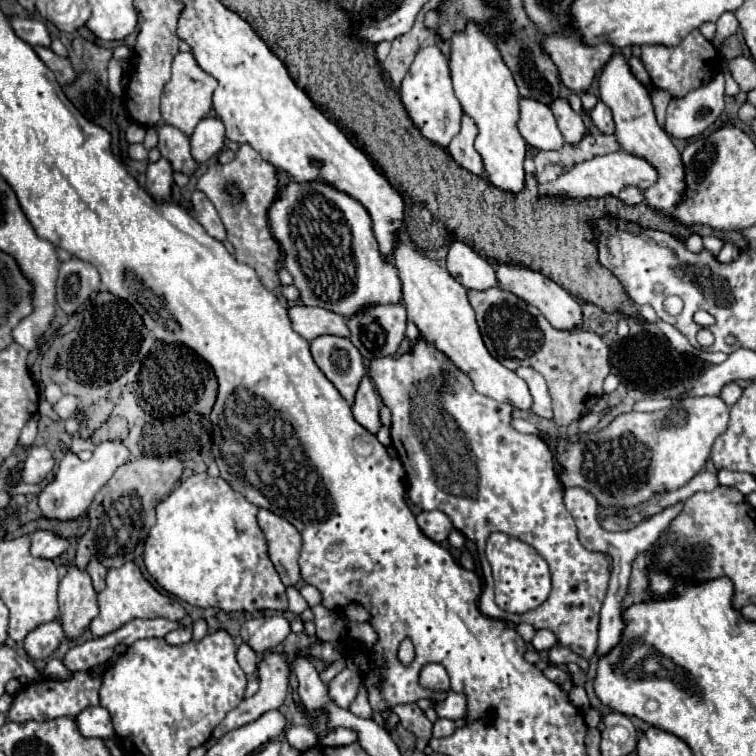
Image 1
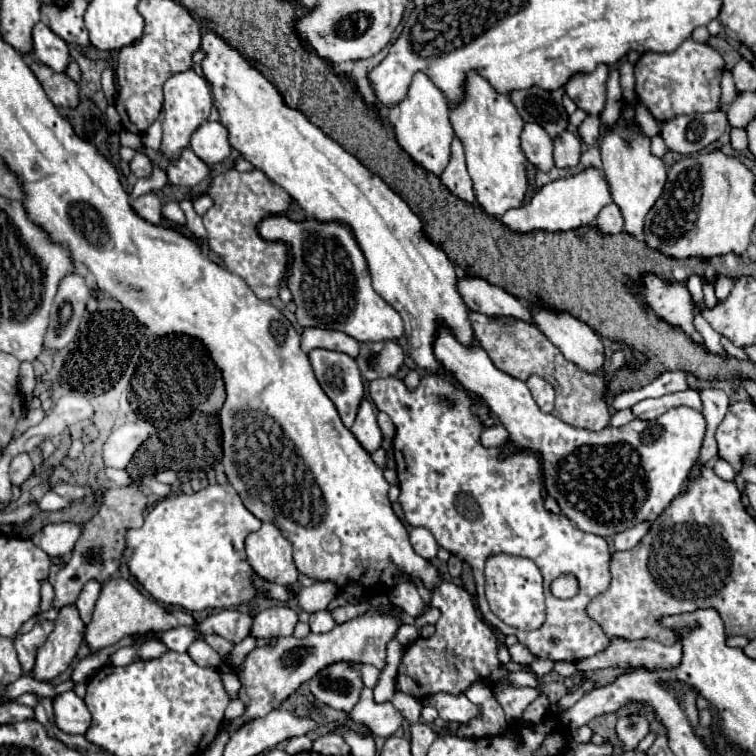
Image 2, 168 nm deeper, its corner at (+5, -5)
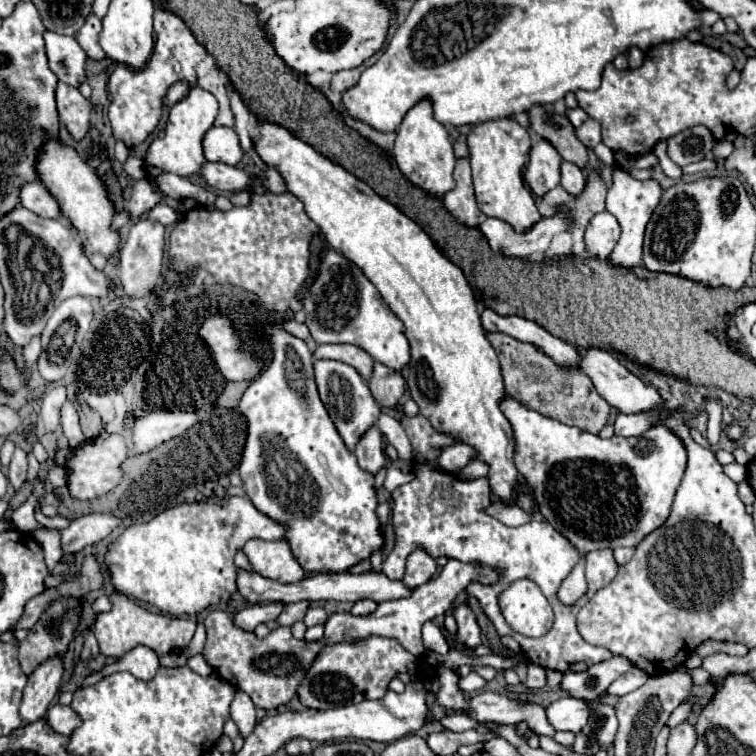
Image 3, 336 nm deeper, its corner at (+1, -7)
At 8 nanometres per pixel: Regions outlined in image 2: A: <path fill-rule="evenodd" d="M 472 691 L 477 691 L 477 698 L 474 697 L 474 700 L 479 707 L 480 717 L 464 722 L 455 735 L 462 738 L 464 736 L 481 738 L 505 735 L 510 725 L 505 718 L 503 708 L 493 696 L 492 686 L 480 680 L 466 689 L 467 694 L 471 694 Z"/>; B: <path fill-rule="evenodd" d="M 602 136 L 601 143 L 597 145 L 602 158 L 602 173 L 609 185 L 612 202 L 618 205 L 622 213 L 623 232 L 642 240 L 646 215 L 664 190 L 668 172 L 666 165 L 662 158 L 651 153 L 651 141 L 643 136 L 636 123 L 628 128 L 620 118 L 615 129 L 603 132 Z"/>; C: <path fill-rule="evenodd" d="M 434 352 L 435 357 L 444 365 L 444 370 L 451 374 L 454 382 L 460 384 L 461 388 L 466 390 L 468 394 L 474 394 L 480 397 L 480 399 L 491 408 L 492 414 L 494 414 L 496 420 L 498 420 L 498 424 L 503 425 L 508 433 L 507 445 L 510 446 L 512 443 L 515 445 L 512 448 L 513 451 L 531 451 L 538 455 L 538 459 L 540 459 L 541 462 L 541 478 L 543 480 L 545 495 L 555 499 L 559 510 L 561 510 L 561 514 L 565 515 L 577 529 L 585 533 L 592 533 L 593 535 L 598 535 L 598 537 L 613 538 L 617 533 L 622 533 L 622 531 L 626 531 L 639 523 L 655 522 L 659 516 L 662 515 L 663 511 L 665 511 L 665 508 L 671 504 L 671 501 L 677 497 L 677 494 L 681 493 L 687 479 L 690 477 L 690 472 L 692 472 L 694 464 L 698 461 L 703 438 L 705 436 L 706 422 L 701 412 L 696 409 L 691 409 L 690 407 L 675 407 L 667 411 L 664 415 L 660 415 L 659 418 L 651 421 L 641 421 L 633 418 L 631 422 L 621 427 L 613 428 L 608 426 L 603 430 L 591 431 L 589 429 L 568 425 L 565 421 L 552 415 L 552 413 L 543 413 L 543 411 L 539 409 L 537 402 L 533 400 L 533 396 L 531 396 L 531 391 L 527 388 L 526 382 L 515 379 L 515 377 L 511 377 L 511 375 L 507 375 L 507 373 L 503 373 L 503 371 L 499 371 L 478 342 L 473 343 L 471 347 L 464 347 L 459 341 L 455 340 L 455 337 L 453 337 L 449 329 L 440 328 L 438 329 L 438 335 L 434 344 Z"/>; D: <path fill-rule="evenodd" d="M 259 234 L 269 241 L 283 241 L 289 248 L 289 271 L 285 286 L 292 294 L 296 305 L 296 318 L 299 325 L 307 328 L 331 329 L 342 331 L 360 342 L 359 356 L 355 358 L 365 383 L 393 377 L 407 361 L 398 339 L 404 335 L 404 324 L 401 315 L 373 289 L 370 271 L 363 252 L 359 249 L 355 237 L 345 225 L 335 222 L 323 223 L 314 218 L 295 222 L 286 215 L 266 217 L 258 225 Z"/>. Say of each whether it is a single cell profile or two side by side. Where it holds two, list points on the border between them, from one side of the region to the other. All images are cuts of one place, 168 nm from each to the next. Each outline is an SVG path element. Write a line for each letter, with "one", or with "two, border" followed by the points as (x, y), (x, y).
A: one
B: one
C: one
D: two, border (396, 342), (394, 340), (381, 340), (360, 343)

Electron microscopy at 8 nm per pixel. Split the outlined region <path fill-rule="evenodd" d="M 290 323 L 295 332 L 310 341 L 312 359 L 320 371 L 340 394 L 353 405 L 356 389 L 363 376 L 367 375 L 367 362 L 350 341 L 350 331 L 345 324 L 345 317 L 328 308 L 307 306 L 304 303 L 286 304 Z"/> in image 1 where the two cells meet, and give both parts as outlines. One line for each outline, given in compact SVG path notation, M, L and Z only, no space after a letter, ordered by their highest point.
M301 302L286 304L286 307L292 328L306 340L326 334L350 337L345 317L328 308L307 306Z
M322 335L310 341L312 359L340 394L353 405L356 389L367 375L367 362L349 337Z

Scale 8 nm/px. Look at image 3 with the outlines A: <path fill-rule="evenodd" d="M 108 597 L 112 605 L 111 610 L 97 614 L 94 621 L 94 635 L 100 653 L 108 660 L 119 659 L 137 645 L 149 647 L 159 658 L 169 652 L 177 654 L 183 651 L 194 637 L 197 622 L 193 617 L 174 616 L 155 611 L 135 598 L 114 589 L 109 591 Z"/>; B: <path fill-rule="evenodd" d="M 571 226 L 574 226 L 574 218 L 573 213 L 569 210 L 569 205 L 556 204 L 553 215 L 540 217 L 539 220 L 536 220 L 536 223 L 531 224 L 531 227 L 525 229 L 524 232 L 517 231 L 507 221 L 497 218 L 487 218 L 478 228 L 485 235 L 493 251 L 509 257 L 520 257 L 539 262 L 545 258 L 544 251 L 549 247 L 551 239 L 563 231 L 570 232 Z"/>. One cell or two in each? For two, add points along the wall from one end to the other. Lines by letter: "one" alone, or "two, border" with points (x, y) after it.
A: one
B: one

